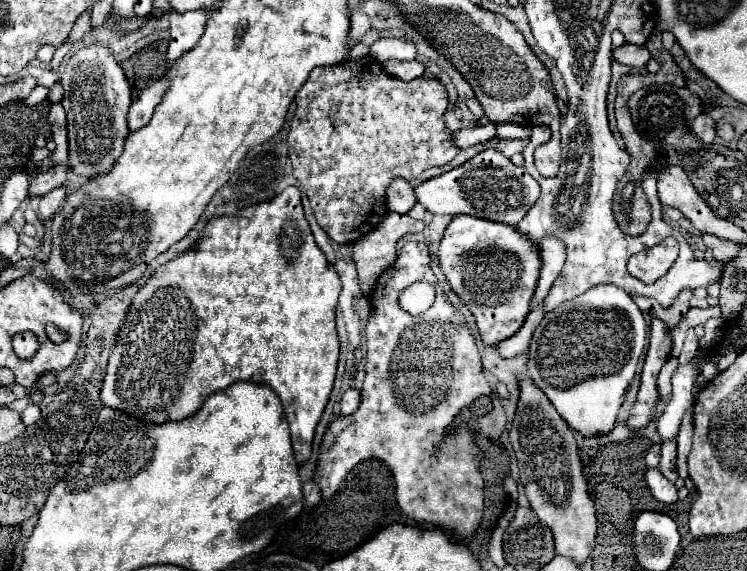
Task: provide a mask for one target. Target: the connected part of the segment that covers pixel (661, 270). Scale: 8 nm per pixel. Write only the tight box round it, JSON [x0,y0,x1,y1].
[629,238,679,284]

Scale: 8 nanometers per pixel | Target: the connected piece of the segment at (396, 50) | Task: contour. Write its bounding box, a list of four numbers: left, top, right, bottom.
[369,38,417,62]

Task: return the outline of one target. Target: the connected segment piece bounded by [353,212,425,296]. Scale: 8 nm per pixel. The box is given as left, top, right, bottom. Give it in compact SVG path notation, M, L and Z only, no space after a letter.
M387 212L377 228L364 235L353 244L354 259L359 259L358 275L363 295L369 296L375 278L395 262L395 244L401 236L411 232L423 232L425 224L407 214Z

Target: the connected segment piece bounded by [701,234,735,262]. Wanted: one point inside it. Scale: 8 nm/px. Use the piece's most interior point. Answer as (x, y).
(721, 249)

